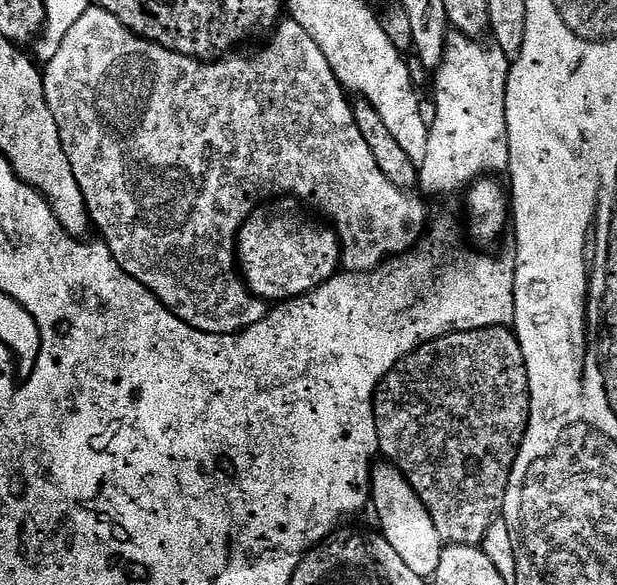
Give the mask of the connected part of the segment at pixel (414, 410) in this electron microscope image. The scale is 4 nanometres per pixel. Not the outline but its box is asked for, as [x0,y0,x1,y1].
[372,326,530,547]

